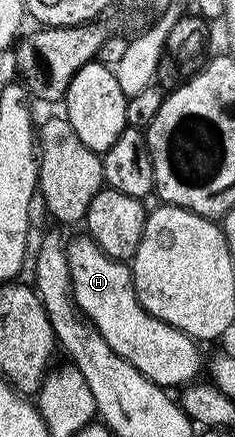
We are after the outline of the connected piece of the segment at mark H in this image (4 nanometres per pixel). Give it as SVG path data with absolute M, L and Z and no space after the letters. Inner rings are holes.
M90 236L75 238L66 243L67 256L69 262L69 272L72 278L72 296L75 305L78 307L80 315L86 318L95 326L97 332L105 338L109 348L133 364L134 368L141 376L147 377L155 385L164 388L182 388L188 382L194 382L200 377L199 369L204 369L205 358L199 355L196 339L190 338L185 332L165 324L157 316L153 316L139 303L139 298L135 294L135 281L131 278L131 267L127 262L119 262L106 254Z

